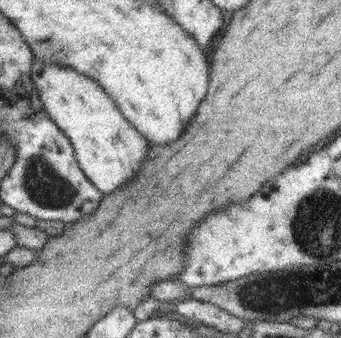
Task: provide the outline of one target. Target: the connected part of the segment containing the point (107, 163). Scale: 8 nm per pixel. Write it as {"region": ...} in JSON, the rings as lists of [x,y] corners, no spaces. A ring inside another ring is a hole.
{"region":[[[34,58],[30,80],[37,89],[42,110],[71,142],[75,160],[87,180],[102,192],[121,190],[139,172],[148,152],[148,141],[123,118],[113,99],[91,78],[67,67],[43,65]]]}

